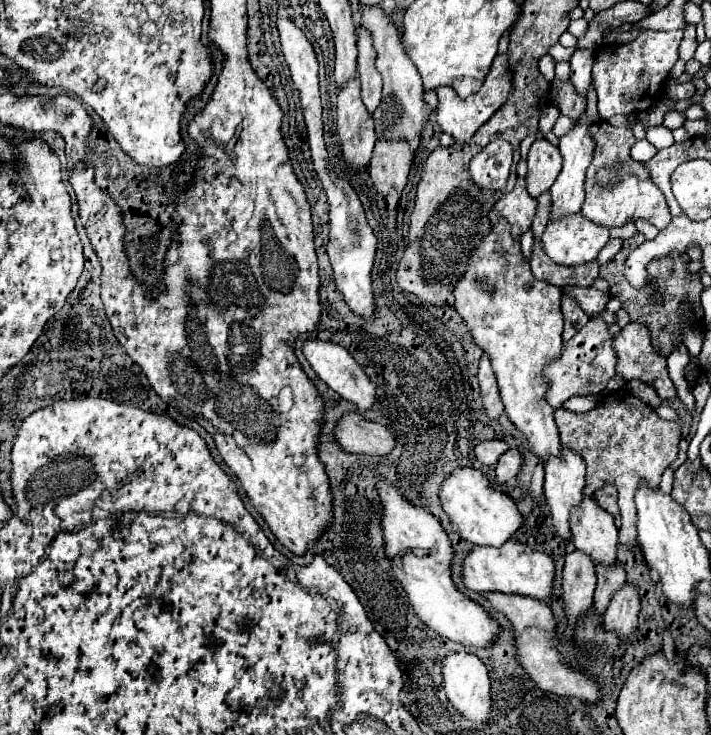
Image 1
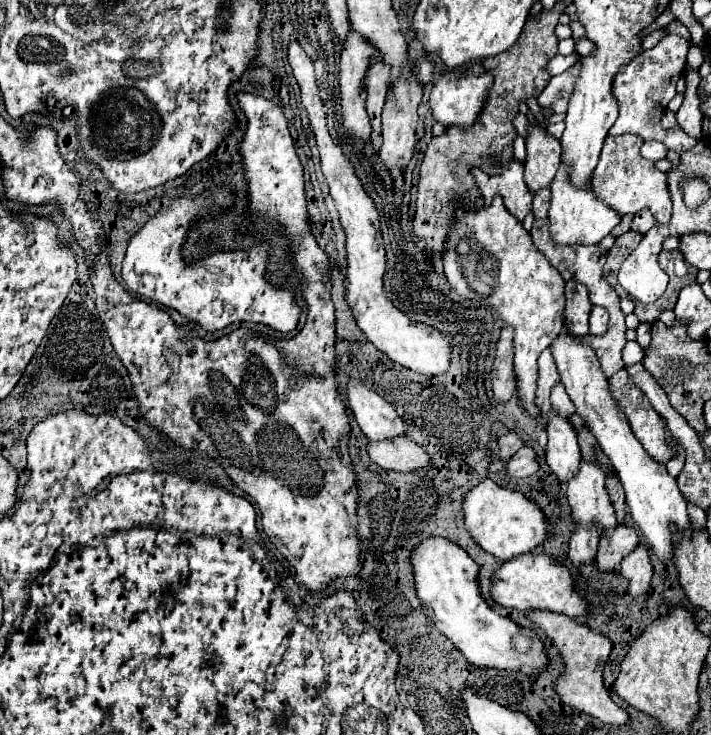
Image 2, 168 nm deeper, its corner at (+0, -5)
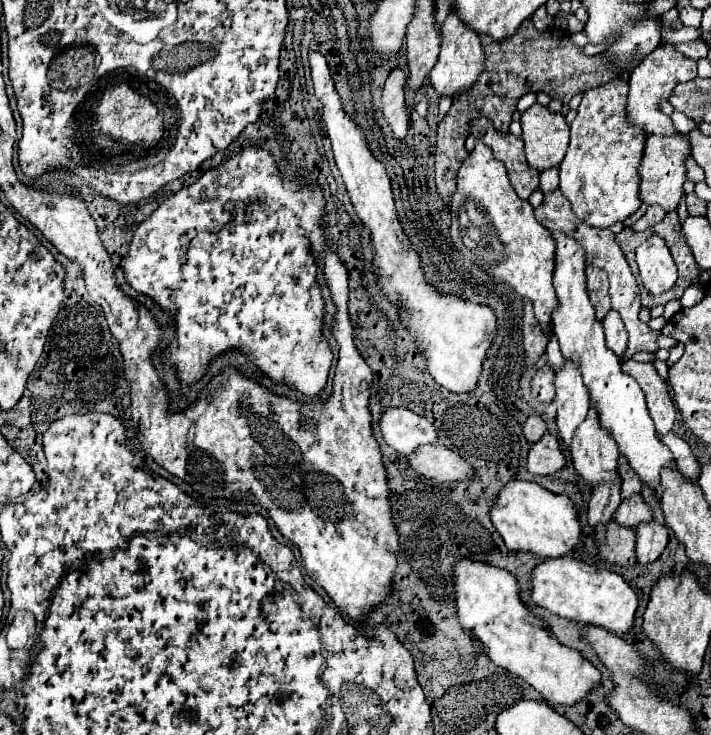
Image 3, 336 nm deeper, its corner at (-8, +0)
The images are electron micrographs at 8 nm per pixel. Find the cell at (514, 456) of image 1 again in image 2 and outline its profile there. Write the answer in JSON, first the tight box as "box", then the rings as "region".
{"box":[508,446,540,478],"region":[[[522,446],[510,460],[508,460],[508,474],[516,478],[528,478],[536,474],[540,468],[536,460],[536,452],[530,446]]]}

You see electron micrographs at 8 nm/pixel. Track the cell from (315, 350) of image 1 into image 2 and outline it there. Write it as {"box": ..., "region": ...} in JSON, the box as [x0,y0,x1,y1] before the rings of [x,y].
{"box":[348,378,408,440],"region":[[[358,378],[348,382],[348,402],[368,440],[390,440],[406,434],[408,428],[394,406],[374,390],[366,388]]]}

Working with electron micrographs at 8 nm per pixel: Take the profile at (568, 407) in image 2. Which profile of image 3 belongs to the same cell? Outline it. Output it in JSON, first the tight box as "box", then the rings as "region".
{"box":[546,335,565,371],"region":[[[554,335],[551,337],[547,345],[546,354],[547,354],[548,362],[550,363],[550,365],[552,365],[552,367],[556,371],[560,370],[565,360],[560,351],[559,343],[556,337],[554,337]]]}

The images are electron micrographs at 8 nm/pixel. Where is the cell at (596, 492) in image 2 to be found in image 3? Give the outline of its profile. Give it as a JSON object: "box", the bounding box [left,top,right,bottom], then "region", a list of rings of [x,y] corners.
{"box":[570,411,618,487],"region":[[[588,411],[586,421],[576,429],[574,441],[570,445],[570,455],[574,469],[580,477],[588,481],[590,487],[598,487],[602,483],[618,483],[618,449],[610,435],[598,425],[594,411]]]}

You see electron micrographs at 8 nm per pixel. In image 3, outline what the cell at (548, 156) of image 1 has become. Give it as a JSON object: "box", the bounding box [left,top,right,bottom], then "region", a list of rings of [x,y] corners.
{"box":[522,103,570,171],"region":[[[534,103],[522,113],[522,139],[528,165],[536,171],[558,167],[568,145],[570,127],[562,113],[550,113],[548,107]]]}

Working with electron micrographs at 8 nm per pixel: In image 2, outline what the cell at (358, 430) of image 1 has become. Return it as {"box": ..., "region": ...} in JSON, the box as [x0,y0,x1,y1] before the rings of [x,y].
{"box":[368,438,432,472],"region":[[[410,438],[370,442],[368,454],[378,466],[396,472],[428,470],[432,466],[432,458],[428,456],[428,452],[422,450],[422,446],[414,444]]]}

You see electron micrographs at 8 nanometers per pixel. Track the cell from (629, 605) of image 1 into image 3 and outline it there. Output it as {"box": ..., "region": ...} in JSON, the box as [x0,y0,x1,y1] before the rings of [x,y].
{"box":[636,521,668,565],"region":[[[650,521],[648,525],[636,527],[636,559],[640,565],[654,563],[668,543],[668,529],[658,523]]]}

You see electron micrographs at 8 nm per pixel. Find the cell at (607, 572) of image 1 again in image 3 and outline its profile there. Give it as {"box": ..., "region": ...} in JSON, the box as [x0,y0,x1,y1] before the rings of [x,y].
{"box":[614,495,652,529],"region":[[[634,495],[634,497],[620,503],[620,507],[618,507],[616,515],[614,515],[614,521],[618,525],[622,525],[622,527],[634,529],[638,523],[652,521],[652,511],[644,505],[640,495]]]}

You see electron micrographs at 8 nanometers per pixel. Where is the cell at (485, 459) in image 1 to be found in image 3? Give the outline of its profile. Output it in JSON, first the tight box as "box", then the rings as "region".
{"box":[522,415,546,443],"region":[[[532,415],[532,417],[526,419],[526,423],[522,427],[522,433],[524,433],[528,443],[536,443],[546,433],[546,425],[538,415]]]}

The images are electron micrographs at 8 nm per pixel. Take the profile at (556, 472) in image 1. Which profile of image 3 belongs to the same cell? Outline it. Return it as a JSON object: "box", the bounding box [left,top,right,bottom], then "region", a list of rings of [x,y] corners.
{"box":[554,361,590,447],"region":[[[570,361],[564,363],[562,371],[556,371],[554,385],[556,385],[554,401],[558,405],[558,415],[556,415],[558,435],[562,439],[562,445],[570,447],[574,439],[574,431],[588,415],[590,401],[586,397],[586,389],[582,385],[578,367]]]}

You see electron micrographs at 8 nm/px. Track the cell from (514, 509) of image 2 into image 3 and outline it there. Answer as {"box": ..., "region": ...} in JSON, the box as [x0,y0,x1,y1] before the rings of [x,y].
{"box":[490,481,580,557],"region":[[[510,481],[504,485],[490,509],[490,521],[510,551],[528,551],[536,557],[562,557],[572,551],[580,539],[580,523],[572,501],[566,495],[554,495],[528,481]]]}

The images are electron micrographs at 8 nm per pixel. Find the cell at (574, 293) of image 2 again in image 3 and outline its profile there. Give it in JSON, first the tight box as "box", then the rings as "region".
{"box":[586,267,610,321],"region":[[[586,267],[586,279],[588,279],[588,295],[596,309],[596,319],[602,321],[602,317],[610,311],[610,297],[608,297],[608,277],[598,267]]]}

